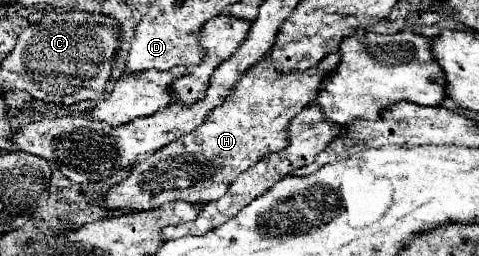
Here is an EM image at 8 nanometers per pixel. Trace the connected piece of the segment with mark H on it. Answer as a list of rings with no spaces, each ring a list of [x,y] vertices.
[[[339,52],[325,56],[315,68],[307,72],[275,72],[275,66],[263,58],[249,72],[245,72],[237,88],[225,102],[209,112],[205,122],[191,134],[159,148],[149,158],[135,164],[131,176],[111,188],[105,196],[109,210],[153,210],[167,202],[211,202],[225,196],[229,184],[267,152],[287,148],[287,124],[315,100],[323,76],[335,70]]]

